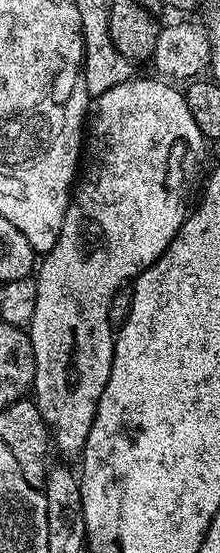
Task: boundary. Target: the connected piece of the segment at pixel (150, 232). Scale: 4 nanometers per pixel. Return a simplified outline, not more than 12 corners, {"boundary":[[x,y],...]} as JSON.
{"boundary":[[183,92],[95,98],[82,176],[34,277],[34,400],[83,454],[114,291],[180,229]]}

